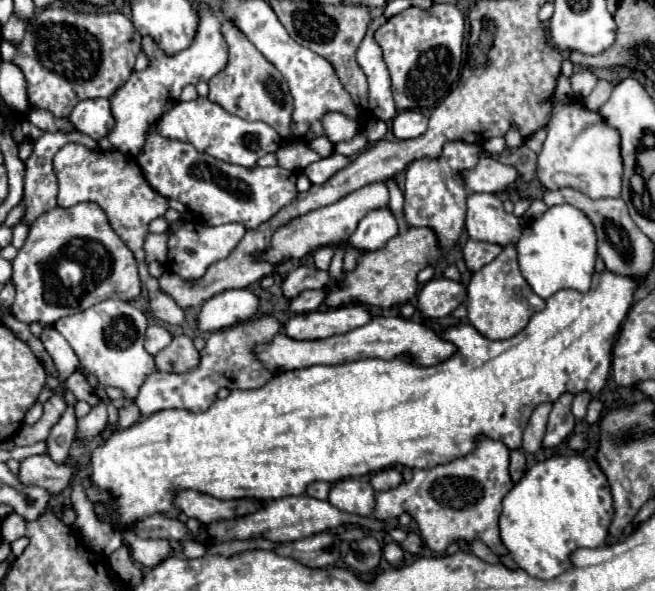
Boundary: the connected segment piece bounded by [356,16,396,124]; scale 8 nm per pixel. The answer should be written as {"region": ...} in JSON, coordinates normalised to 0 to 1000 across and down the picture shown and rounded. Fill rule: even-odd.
{"region":[[[577,27],[562,44],[562,54],[547,78],[544,105],[562,132],[562,183],[574,203],[586,203],[589,210],[605,196],[598,152],[595,152],[595,125],[583,102],[583,85],[571,68],[571,54],[589,37],[586,27]]]}

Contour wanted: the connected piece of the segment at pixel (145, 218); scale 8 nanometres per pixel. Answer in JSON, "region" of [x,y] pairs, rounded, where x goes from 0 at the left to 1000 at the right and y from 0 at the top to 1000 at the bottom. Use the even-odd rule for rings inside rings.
{"region":[[[101,244],[82,264],[82,288],[89,298],[89,349],[107,352],[113,345],[122,345],[125,338],[147,342],[165,365],[165,376],[174,386],[174,393],[189,406],[189,413],[202,423],[202,430],[208,437],[214,474],[229,501],[232,535],[247,545],[256,545],[263,552],[278,548],[278,541],[281,541],[278,521],[272,521],[272,514],[256,497],[244,494],[241,474],[232,470],[226,460],[220,403],[226,399],[226,379],[235,369],[250,365],[250,359],[256,355],[256,338],[250,332],[244,332],[220,305],[211,271],[205,264],[189,264],[186,257],[159,257],[159,254],[137,254],[122,244]]]}

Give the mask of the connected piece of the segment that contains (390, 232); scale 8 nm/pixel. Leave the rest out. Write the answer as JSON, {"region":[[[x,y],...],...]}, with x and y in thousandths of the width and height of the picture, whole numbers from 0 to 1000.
{"region":[[[592,352],[568,355],[562,365],[556,365],[547,379],[547,386],[531,403],[531,413],[544,420],[550,430],[571,426],[586,420],[586,413],[608,396],[608,379],[602,362]]]}

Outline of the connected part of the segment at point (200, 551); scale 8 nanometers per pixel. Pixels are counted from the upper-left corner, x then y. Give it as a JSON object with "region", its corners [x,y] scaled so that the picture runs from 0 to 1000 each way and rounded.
{"region":[[[281,917],[281,937],[287,944],[305,944],[318,934],[315,920],[305,920],[305,917]]]}

